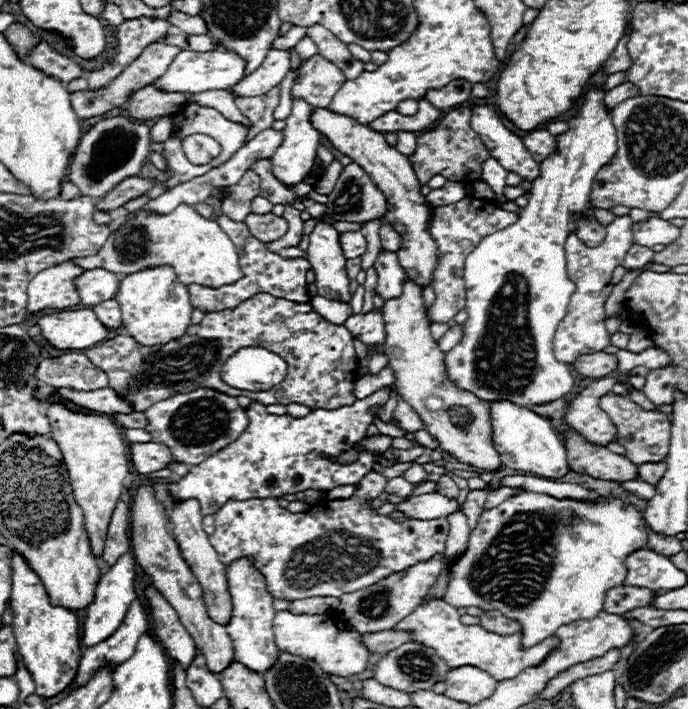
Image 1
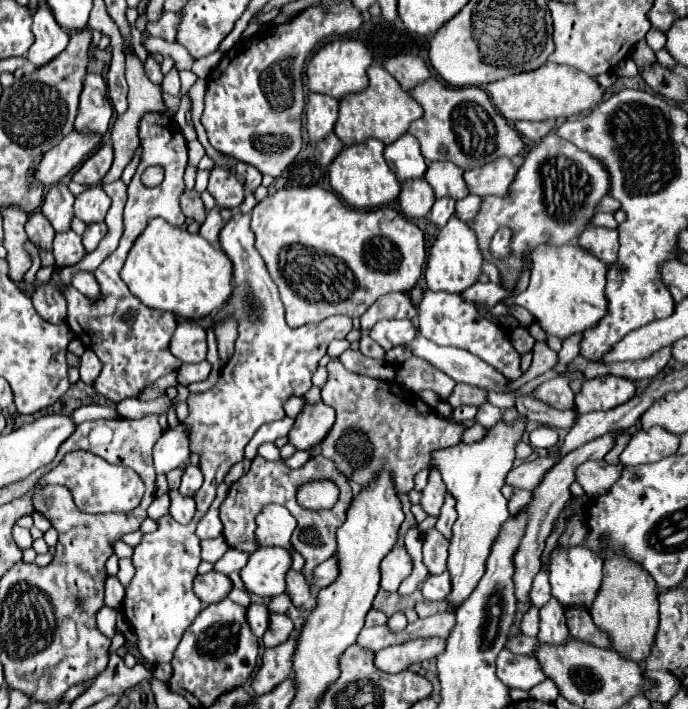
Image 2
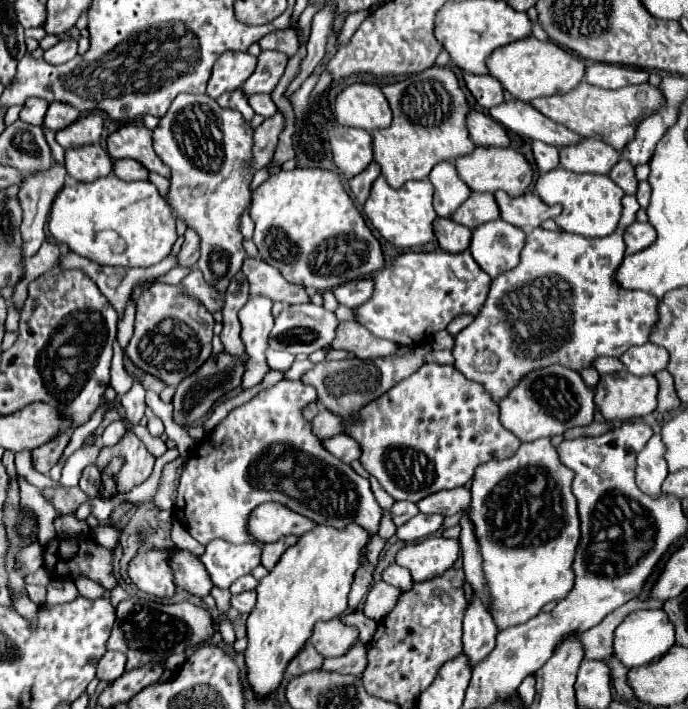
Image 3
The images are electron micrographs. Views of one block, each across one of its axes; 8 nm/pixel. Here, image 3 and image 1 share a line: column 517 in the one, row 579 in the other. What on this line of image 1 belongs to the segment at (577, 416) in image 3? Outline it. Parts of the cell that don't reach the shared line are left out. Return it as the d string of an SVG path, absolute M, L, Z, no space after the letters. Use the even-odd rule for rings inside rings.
M434 556L428 562L420 562L404 572L396 572L392 576L388 576L386 580L380 580L378 584L372 584L360 592L352 592L352 594L344 594L340 596L340 604L338 604L338 614L344 620L344 624L348 624L348 628L360 632L360 634L368 634L368 632L382 632L388 628L394 628L404 616L408 616L410 612L414 612L422 598L426 596L426 592L430 590L430 586L436 582L440 570L446 566L446 558L444 556Z

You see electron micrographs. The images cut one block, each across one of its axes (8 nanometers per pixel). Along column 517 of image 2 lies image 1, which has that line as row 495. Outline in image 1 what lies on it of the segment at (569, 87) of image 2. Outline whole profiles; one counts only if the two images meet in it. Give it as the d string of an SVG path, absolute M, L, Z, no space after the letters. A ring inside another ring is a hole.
M52 402L52 404L46 404L46 416L50 418L50 434L58 442L60 450L64 452L64 462L70 472L74 496L84 512L86 532L88 532L92 550L96 556L100 556L112 512L120 500L124 480L130 474L130 458L128 458L126 440L122 436L120 426L116 426L114 418L106 414L72 412L64 402Z

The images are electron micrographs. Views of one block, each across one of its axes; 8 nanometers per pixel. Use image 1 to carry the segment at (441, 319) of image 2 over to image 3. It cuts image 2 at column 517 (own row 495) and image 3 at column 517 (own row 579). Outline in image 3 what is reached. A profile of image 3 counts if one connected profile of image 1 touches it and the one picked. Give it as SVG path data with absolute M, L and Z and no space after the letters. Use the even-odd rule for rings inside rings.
M636 196L622 198L622 218L614 234L606 238L586 238L566 232L550 232L534 228L526 234L520 264L492 280L492 288L474 322L454 336L454 368L466 378L480 382L496 404L532 370L550 364L560 364L580 372L592 366L600 356L620 358L630 346L646 344L654 324L658 324L658 298L644 290L626 290L616 282L616 272L624 260L624 230L636 220Z

